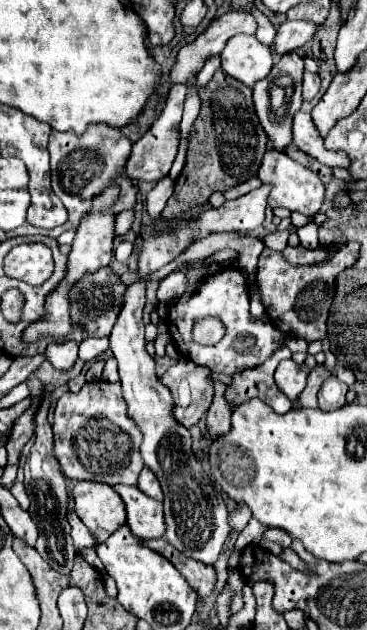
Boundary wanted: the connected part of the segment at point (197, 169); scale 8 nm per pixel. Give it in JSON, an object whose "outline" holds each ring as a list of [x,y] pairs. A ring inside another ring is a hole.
{"outline":[[[217,70],[211,82],[199,88],[199,94],[201,112],[189,132],[185,168],[179,180],[175,180],[173,196],[163,210],[165,220],[179,218],[183,212],[195,206],[209,204],[209,196],[213,192],[231,190],[231,186],[257,176],[263,154],[267,150],[267,134],[255,114],[249,86],[243,86],[243,82],[223,74],[223,70]]]}

